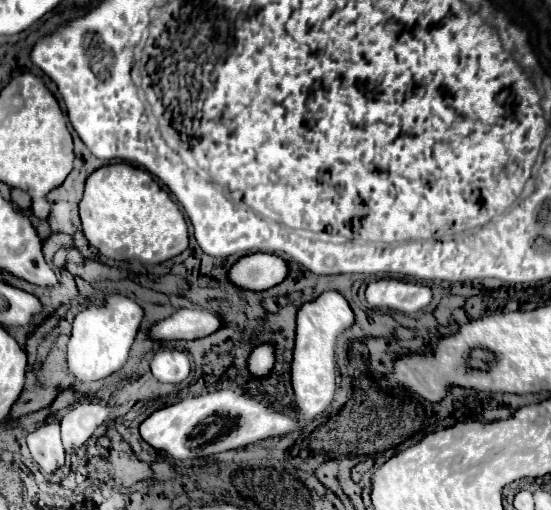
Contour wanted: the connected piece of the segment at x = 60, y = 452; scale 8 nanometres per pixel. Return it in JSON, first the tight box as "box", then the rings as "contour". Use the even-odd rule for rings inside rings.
{"box":[28,422,64,474],"contour":[[[48,422],[28,434],[28,448],[38,462],[40,470],[44,474],[54,472],[64,464],[64,446],[60,440],[60,424],[58,422]]]}

